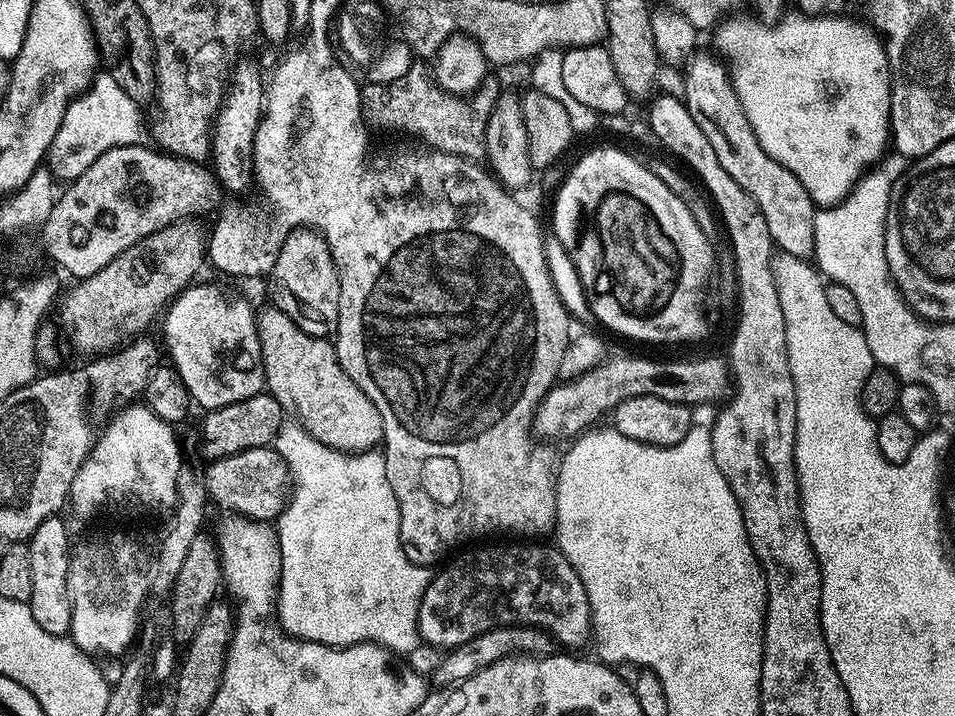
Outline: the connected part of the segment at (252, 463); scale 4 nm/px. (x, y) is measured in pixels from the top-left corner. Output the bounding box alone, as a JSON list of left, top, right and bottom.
[202,447,290,522]

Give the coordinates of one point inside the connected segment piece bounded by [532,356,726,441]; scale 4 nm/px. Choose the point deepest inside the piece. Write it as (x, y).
(569, 409)

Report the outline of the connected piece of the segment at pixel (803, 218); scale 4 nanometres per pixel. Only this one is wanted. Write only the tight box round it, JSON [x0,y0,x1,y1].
[682,55,814,258]

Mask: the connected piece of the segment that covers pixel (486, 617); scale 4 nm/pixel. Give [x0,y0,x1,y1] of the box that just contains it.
[420,542,594,650]

